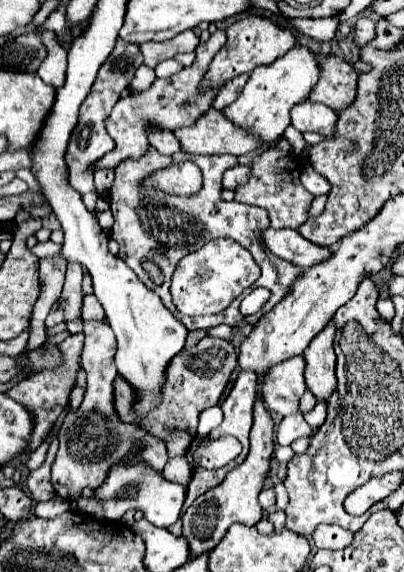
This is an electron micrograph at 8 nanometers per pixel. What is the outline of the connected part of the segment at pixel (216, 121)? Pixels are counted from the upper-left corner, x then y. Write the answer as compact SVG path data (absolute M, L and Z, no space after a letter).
M210 108L196 126L174 130L182 150L190 154L234 154L242 156L258 150L264 142L250 130L236 126L222 112Z

